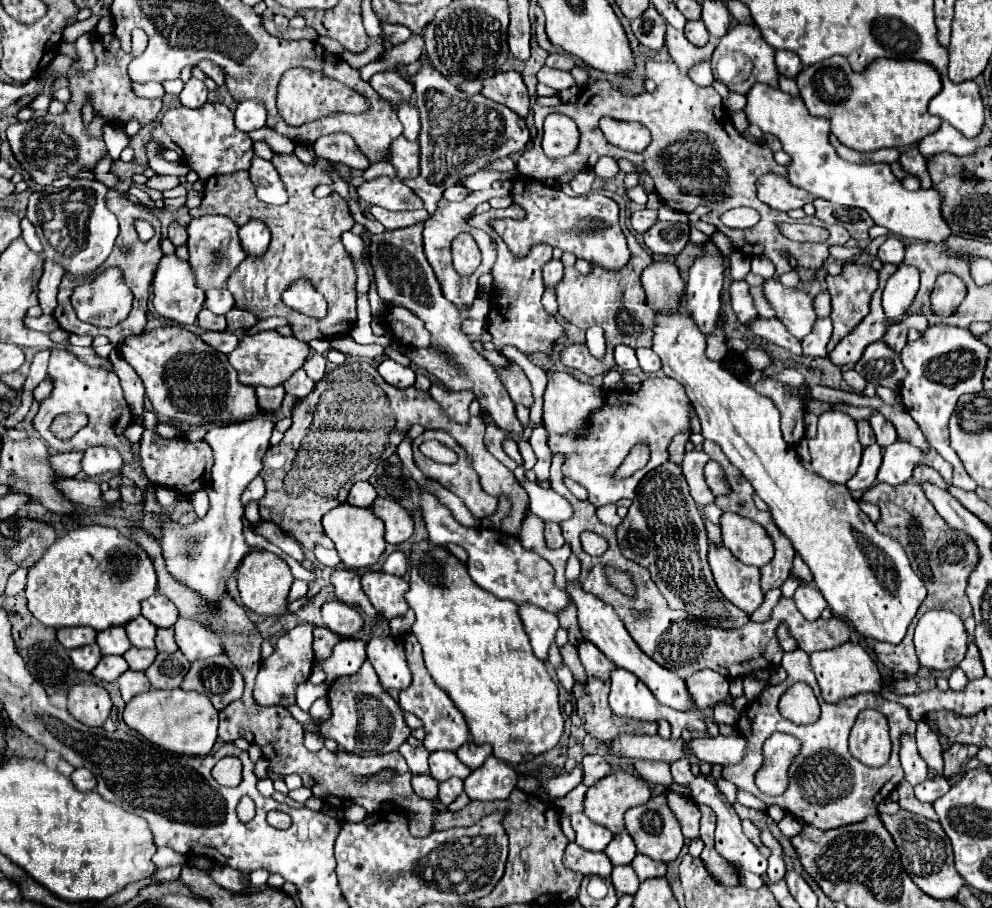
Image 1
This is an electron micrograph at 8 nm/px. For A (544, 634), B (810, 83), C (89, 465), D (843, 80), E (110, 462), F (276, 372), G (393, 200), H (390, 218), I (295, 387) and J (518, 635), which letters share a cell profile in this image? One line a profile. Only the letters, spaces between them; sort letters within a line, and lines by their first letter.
A
B D
C E
F
G
H
I
J

